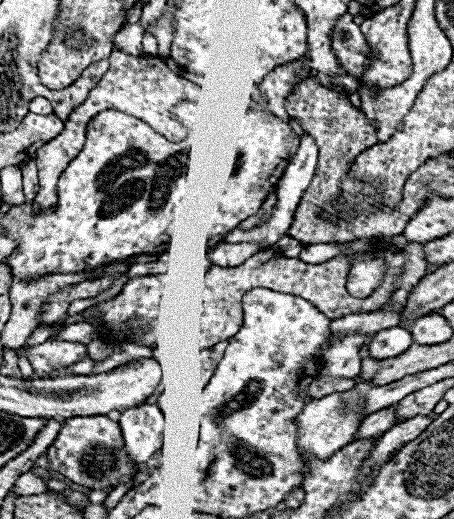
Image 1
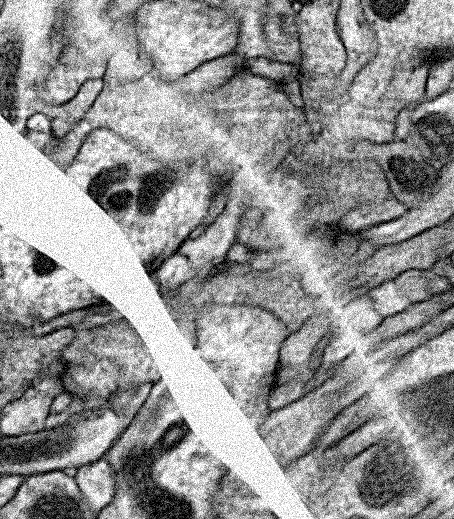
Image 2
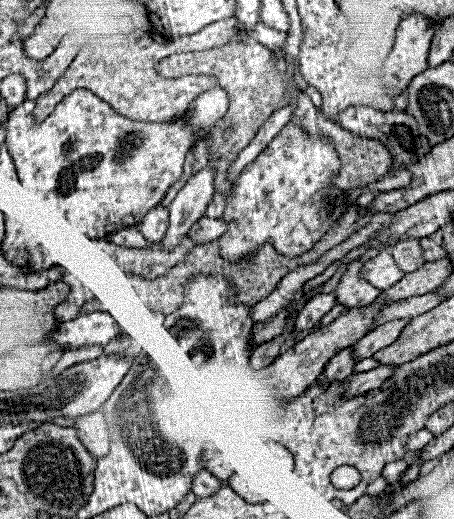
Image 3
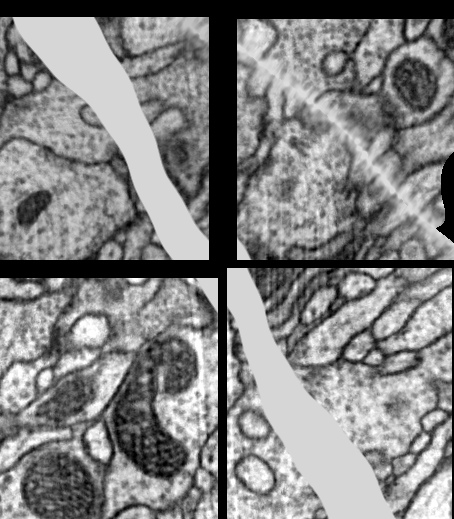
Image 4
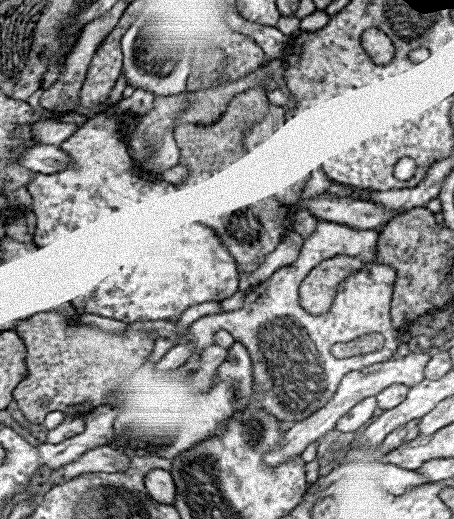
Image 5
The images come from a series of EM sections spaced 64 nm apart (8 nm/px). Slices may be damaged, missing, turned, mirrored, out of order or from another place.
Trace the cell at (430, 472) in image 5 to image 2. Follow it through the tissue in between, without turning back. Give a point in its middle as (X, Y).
(365, 436)

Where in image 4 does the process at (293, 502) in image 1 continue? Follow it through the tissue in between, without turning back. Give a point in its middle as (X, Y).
(204, 481)

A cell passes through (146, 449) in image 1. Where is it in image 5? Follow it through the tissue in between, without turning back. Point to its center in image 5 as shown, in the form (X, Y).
(160, 486)

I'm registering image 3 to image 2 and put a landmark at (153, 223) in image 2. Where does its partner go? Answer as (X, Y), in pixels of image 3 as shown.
(130, 181)

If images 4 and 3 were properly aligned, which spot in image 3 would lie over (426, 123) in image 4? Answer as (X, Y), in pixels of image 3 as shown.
(443, 150)

